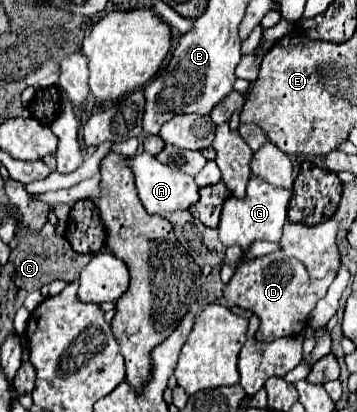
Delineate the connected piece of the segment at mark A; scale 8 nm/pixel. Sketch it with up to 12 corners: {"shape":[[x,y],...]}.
{"shape":[[152,154],[130,158],[148,214],[188,210],[198,202],[192,176]]}

